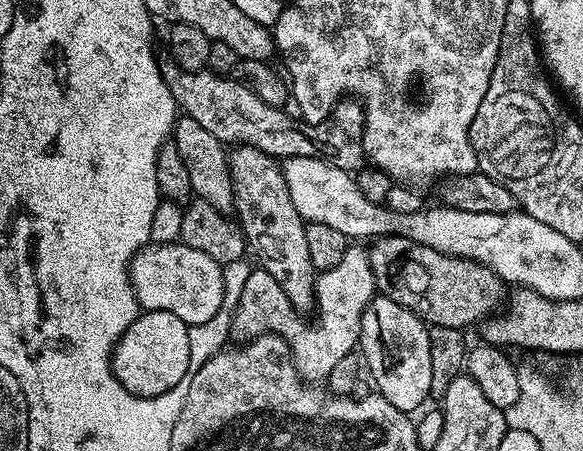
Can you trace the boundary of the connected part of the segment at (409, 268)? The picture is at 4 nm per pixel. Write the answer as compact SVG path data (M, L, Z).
M402 236L377 238L372 244L368 253L376 291L414 312L426 325L469 330L472 324L490 319L500 309L497 307L506 303L506 285L479 262L448 256Z

